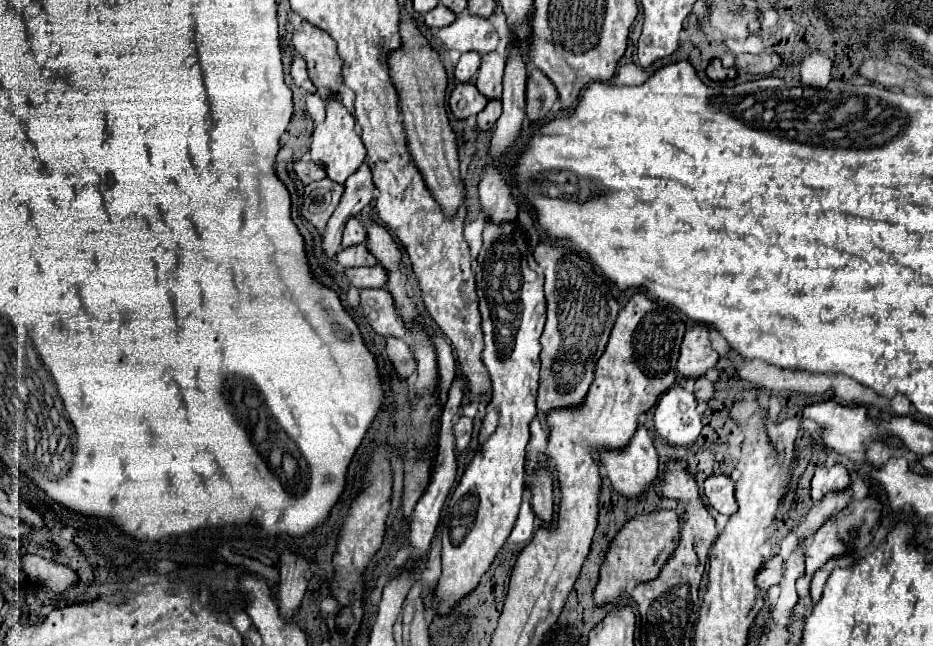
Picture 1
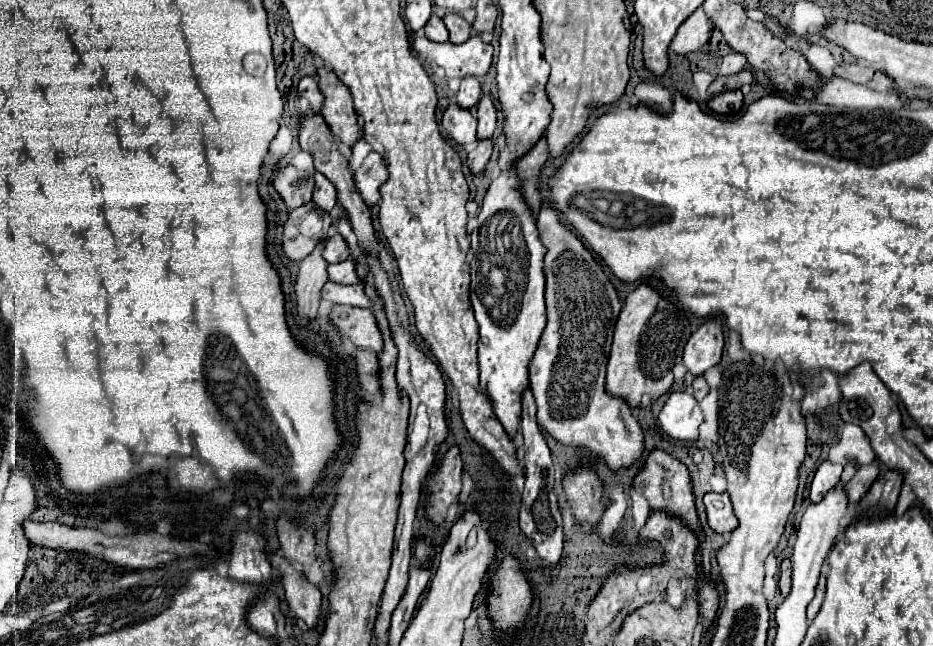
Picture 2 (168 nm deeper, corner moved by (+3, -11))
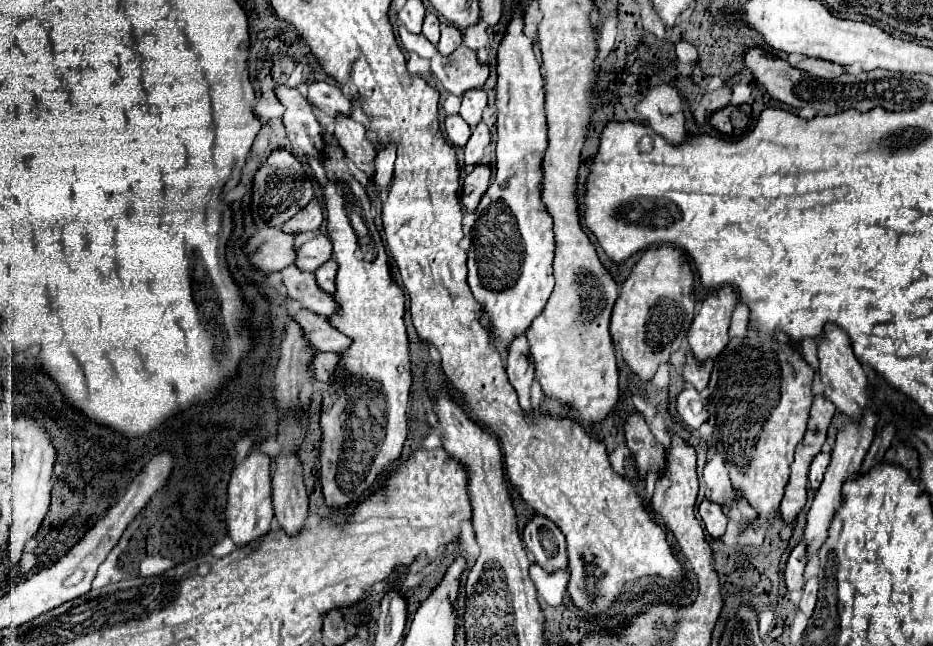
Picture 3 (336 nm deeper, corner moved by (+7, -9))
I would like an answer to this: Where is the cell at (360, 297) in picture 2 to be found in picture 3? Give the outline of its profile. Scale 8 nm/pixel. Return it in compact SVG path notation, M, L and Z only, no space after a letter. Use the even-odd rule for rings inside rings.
M289 265L283 269L281 275L283 275L283 285L287 287L289 299L299 301L301 307L305 307L321 317L331 317L337 303L331 295L323 293L317 287L313 273L299 271L299 269L295 269L295 265Z

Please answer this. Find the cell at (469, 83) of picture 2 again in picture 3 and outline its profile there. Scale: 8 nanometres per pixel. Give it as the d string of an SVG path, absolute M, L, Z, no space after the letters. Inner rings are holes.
M471 89L463 95L459 115L467 121L467 125L471 125L471 129L475 129L475 125L479 125L483 119L485 107L487 107L487 93L483 89Z

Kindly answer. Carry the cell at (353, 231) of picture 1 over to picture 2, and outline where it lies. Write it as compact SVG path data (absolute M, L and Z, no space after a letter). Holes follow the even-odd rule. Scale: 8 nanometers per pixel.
M339 233L331 235L325 243L325 249L323 249L323 257L327 263L341 263L341 261L349 259L349 253L351 253L349 245Z

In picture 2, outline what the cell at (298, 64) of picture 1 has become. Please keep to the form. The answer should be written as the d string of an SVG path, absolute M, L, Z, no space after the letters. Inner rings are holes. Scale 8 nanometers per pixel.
M305 75L305 77L299 81L299 85L297 85L297 93L299 93L299 97L305 97L305 99L309 101L309 107L311 107L315 113L319 113L321 103L323 103L323 95L321 95L321 91L319 91L319 87L317 87L317 81L315 81L313 77Z

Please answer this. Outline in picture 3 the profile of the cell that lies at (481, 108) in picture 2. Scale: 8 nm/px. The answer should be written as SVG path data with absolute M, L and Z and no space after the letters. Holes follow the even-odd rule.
M479 123L477 129L473 131L469 143L465 145L465 165L469 165L469 167L479 165L489 143L491 143L491 133L485 123Z

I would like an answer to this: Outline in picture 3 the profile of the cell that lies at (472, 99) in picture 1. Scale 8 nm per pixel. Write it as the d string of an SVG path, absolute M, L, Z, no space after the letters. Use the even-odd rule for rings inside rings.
M453 115L445 119L445 133L447 133L449 143L457 147L465 147L471 137L471 127L465 125L465 121L459 115Z

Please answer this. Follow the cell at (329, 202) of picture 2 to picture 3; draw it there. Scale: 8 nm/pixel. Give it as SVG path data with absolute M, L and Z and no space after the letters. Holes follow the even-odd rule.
M313 199L301 213L297 213L293 219L289 219L281 229L283 233L289 235L297 235L297 233L305 233L305 231L317 231L323 223L323 211L317 199Z

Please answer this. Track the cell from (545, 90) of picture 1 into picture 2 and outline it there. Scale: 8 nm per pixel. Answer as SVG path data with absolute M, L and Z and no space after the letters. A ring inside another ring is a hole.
M545 135L525 153L521 155L517 163L517 177L519 177L519 193L523 195L525 203L533 211L533 217L537 217L537 211L541 209L541 197L537 193L539 185L539 171L547 159L547 139Z

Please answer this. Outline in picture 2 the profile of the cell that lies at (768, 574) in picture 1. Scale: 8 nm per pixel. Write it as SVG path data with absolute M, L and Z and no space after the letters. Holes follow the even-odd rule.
M785 559L781 563L781 575L779 575L779 591L783 597L789 595L789 585L791 585L791 563L789 559Z

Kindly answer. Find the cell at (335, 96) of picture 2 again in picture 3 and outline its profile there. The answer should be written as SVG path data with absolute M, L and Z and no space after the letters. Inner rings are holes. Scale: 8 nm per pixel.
M337 117L333 125L337 143L345 149L345 155L361 169L367 177L373 177L373 157L377 155L375 145L367 139L365 127L353 117Z

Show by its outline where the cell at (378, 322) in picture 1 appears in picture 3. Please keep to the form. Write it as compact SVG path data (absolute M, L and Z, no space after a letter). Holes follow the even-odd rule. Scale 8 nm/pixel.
M299 309L291 315L293 321L297 321L303 329L305 341L311 351L331 351L331 353L341 353L349 347L349 337L339 333L329 325L327 319L319 317L317 313L309 309Z

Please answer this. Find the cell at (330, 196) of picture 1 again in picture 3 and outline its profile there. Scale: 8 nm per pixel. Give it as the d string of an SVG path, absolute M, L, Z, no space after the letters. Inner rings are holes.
M259 229L247 243L245 251L251 255L251 265L263 273L281 271L295 261L295 235L285 235L281 229Z

